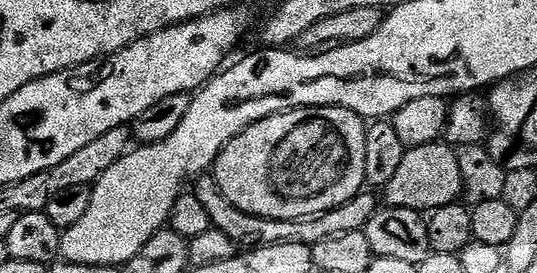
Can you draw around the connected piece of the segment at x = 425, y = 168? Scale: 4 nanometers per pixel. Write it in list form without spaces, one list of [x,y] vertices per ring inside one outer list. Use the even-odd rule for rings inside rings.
[[[444,142],[408,149],[395,178],[391,178],[391,182],[383,190],[383,200],[388,207],[414,208],[420,213],[458,203],[462,196],[463,181],[457,153]]]

